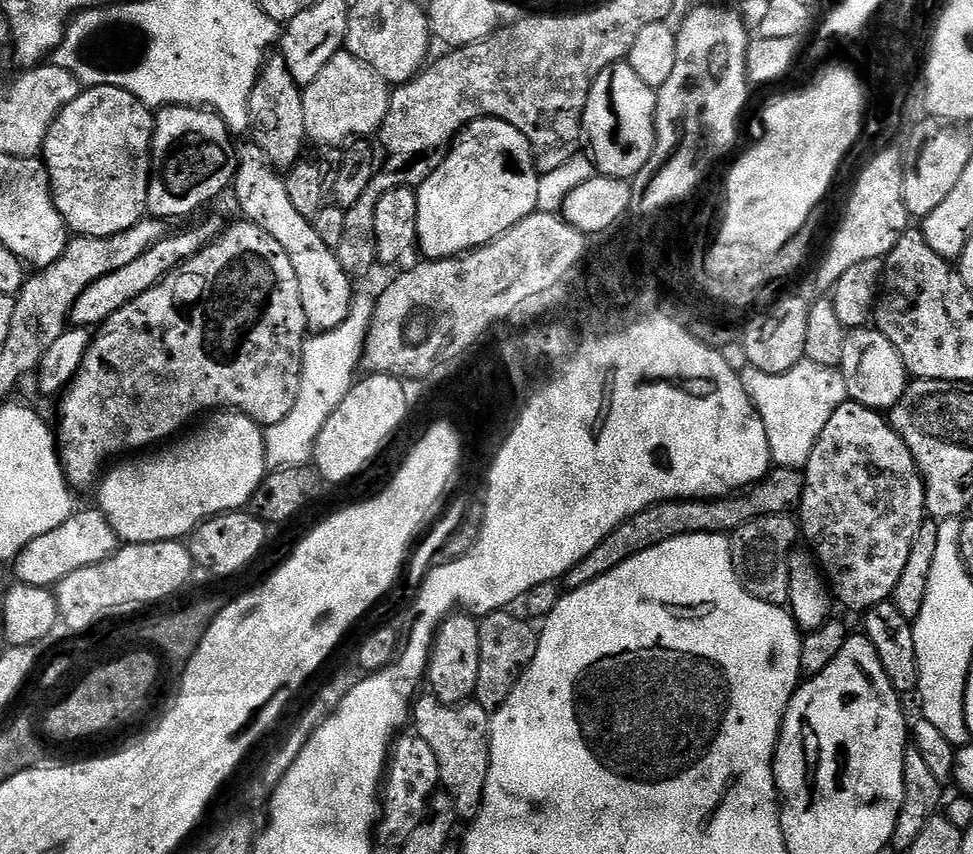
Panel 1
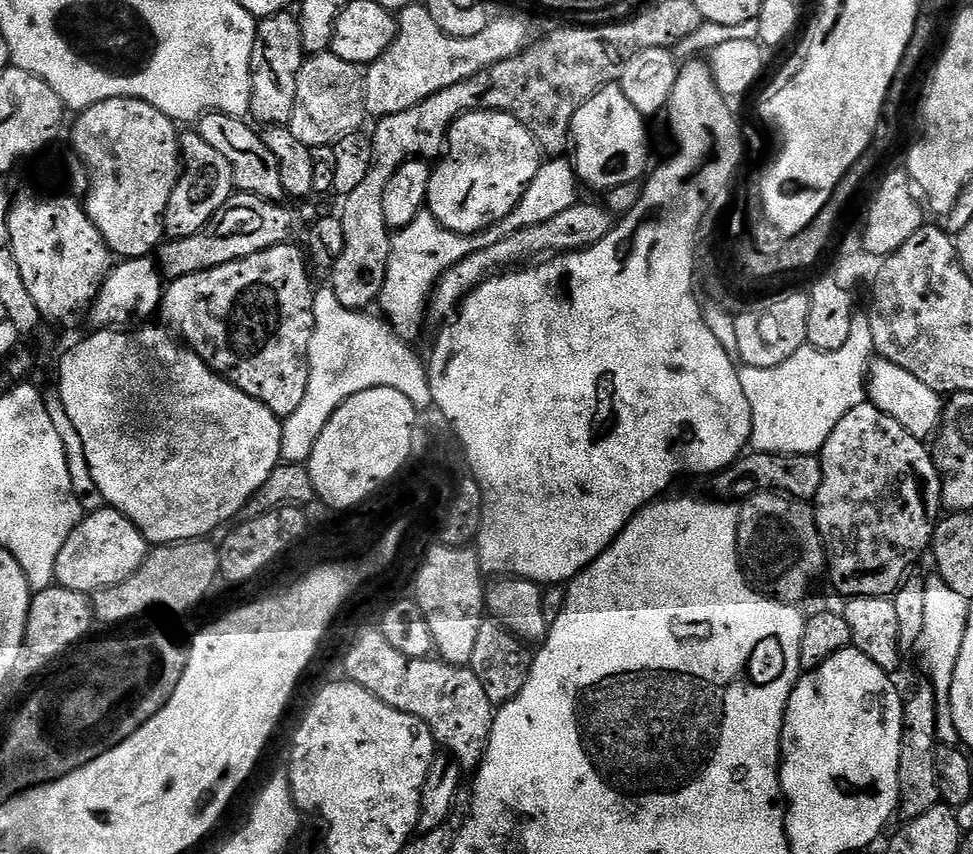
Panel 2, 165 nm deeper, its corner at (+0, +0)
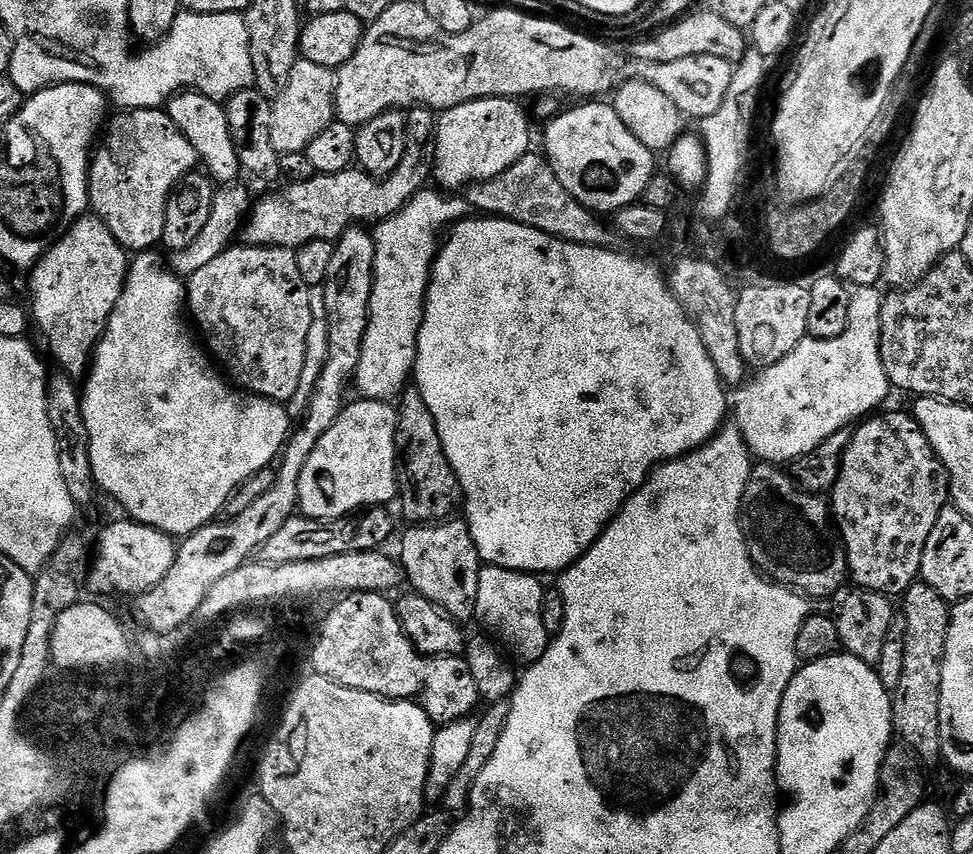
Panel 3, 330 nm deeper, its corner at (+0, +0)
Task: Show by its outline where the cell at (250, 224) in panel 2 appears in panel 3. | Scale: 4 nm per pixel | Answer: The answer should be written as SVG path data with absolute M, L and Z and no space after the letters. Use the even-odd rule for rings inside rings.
M414 108L407 113L408 117L408 141L406 142L406 154L402 154L402 162L398 164L398 170L383 178L371 176L368 172L353 166L338 174L318 174L306 182L288 184L285 192L276 192L265 200L257 199L253 203L242 228L243 243L258 248L301 248L306 242L315 240L340 239L340 235L353 226L372 226L377 222L390 218L414 198L429 183L436 163L436 122L437 113L431 108Z

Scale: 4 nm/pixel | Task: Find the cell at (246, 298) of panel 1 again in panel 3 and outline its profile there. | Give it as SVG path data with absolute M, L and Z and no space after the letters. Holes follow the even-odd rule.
M233 246L186 280L186 308L194 324L196 319L197 326L204 331L211 355L228 367L227 375L241 389L277 402L292 400L302 382L312 325L312 294L313 289L302 282L296 254L291 248Z

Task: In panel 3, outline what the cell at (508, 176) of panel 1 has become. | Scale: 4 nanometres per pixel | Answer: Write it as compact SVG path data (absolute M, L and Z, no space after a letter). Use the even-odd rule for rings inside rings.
M491 96L439 113L434 180L441 189L464 190L473 184L481 184L502 174L502 170L514 166L518 158L529 152L532 132L528 129L528 116L516 104L519 103L515 99L506 96Z

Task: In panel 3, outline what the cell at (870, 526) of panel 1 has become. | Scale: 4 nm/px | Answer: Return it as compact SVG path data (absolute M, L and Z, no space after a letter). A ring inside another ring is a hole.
M883 412L869 415L853 431L850 446L844 451L838 482L830 493L830 507L835 527L848 555L851 583L855 587L896 598L920 580L926 538L930 538L930 530L934 530L938 514L942 514L942 510L949 507L950 489L948 472L930 446L915 415Z

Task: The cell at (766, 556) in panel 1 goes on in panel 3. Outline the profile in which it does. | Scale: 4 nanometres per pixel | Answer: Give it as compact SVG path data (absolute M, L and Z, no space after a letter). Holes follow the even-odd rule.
M767 462L753 467L740 514L748 552L769 580L809 598L835 597L836 591L849 583L848 555L834 527L829 501L823 495L805 492L783 467Z

